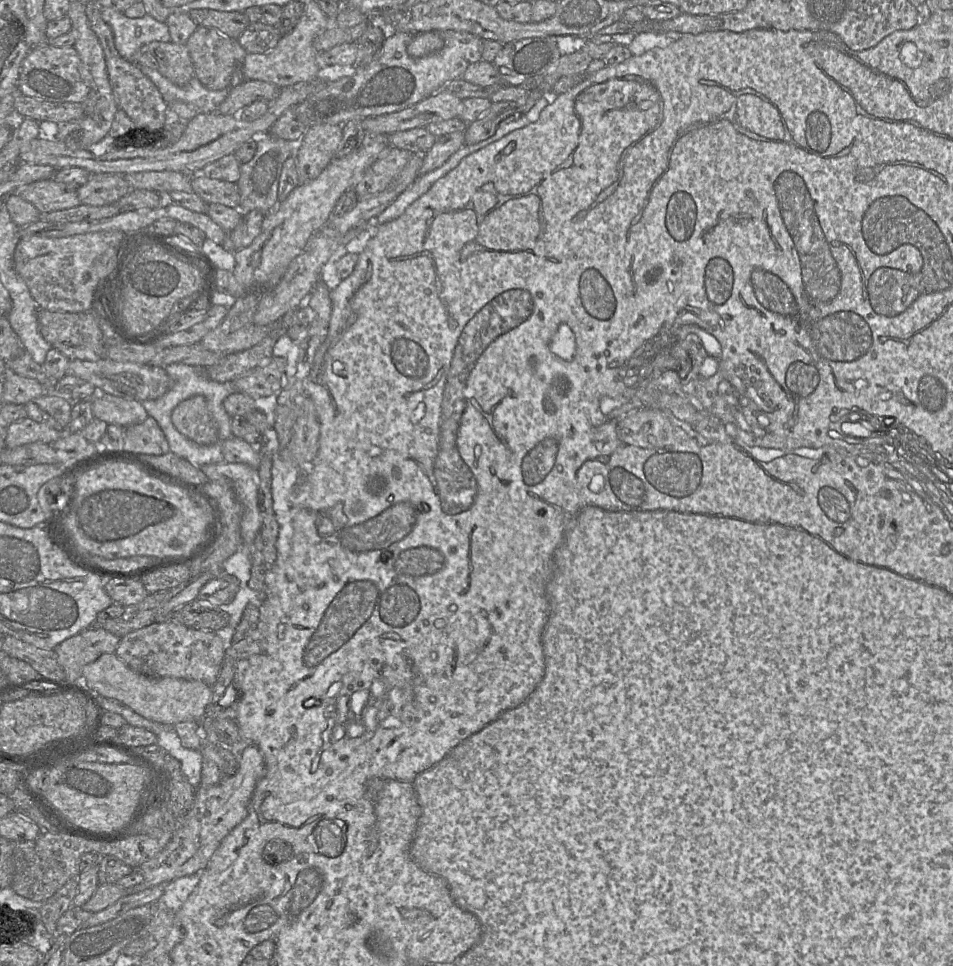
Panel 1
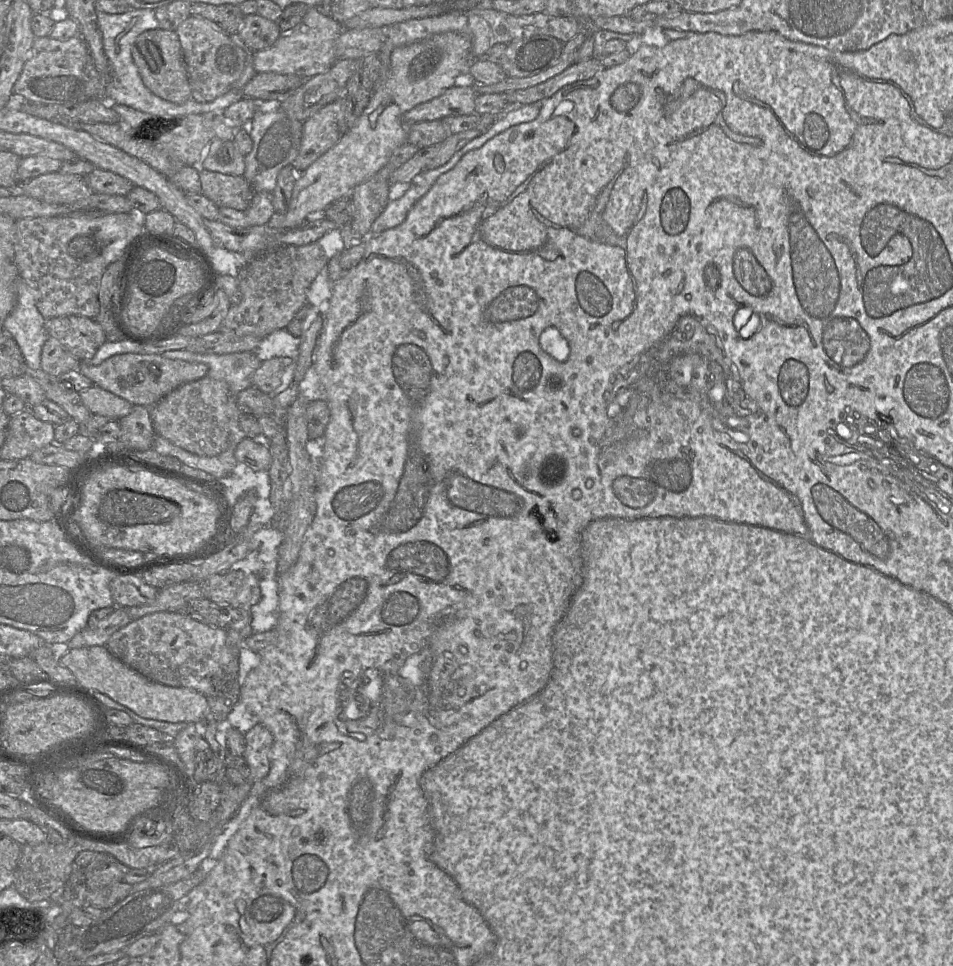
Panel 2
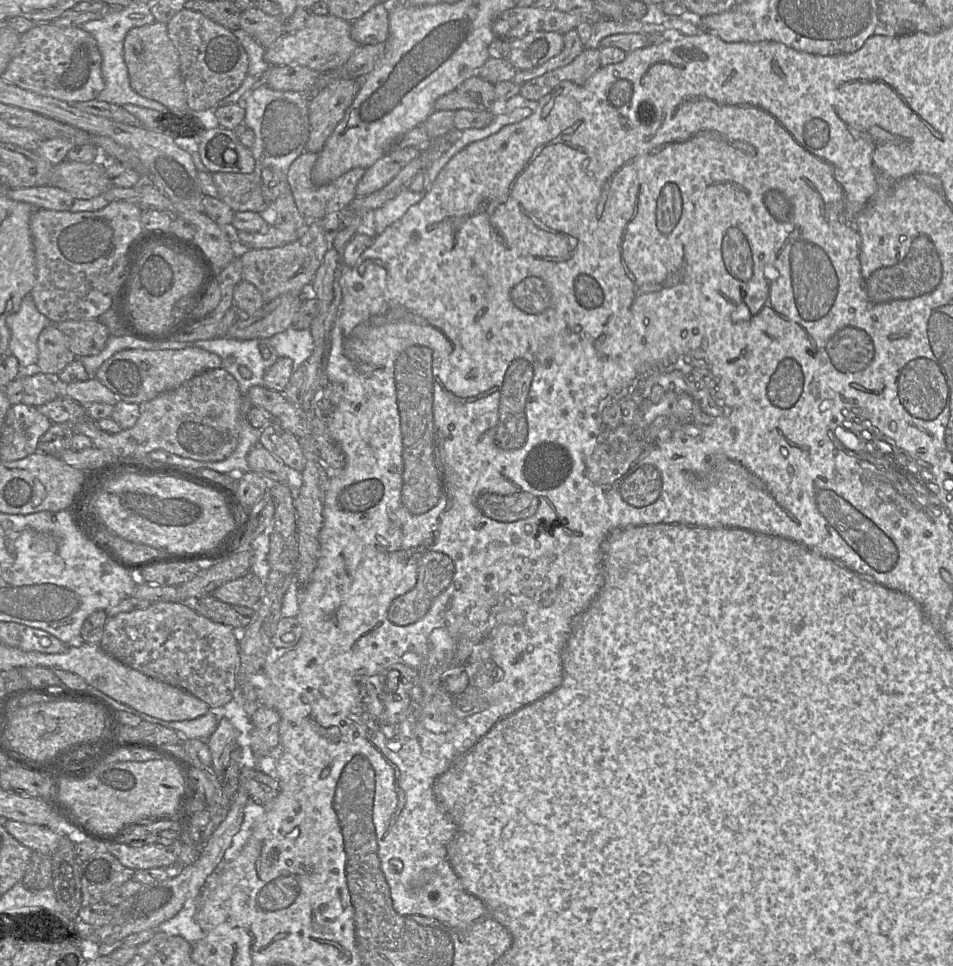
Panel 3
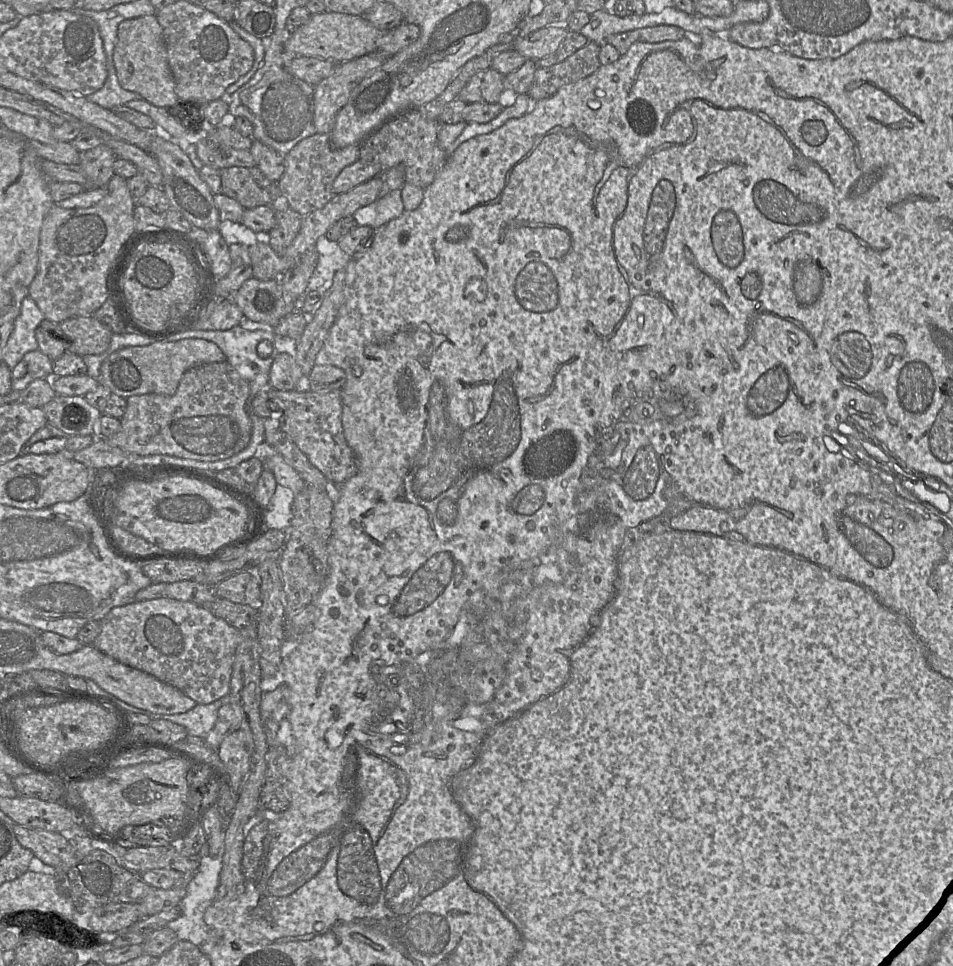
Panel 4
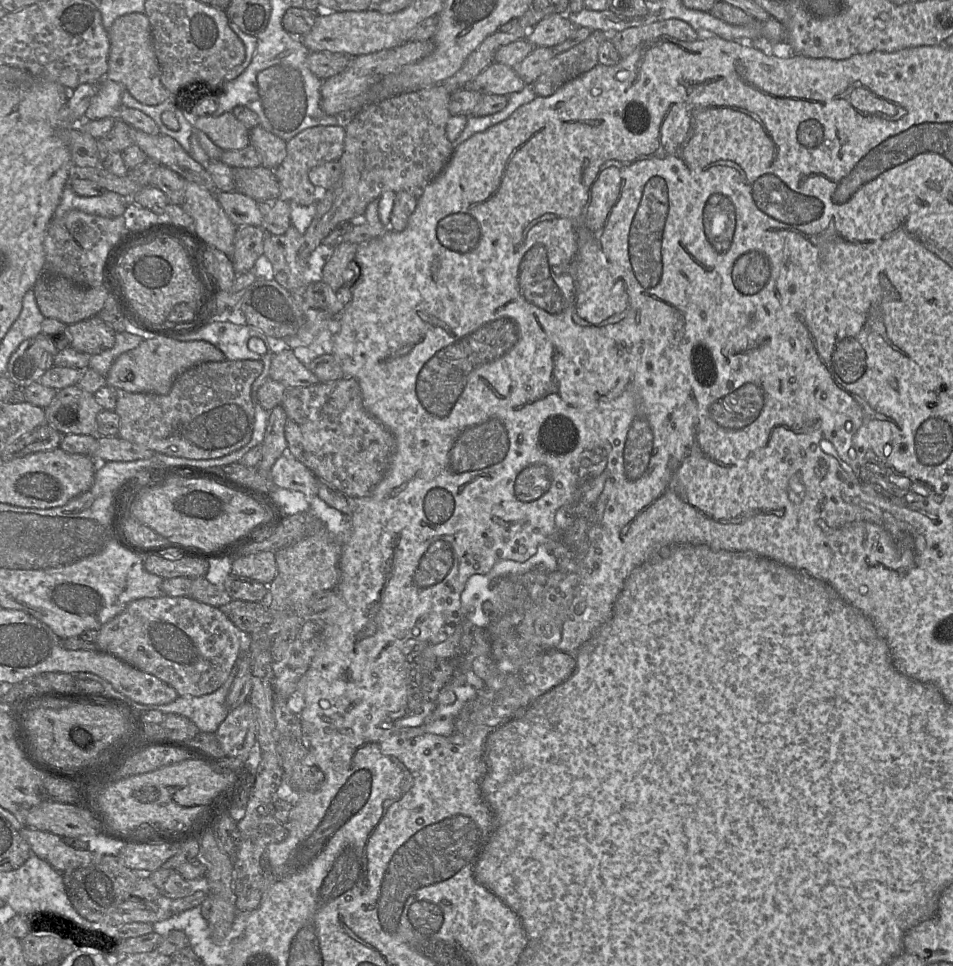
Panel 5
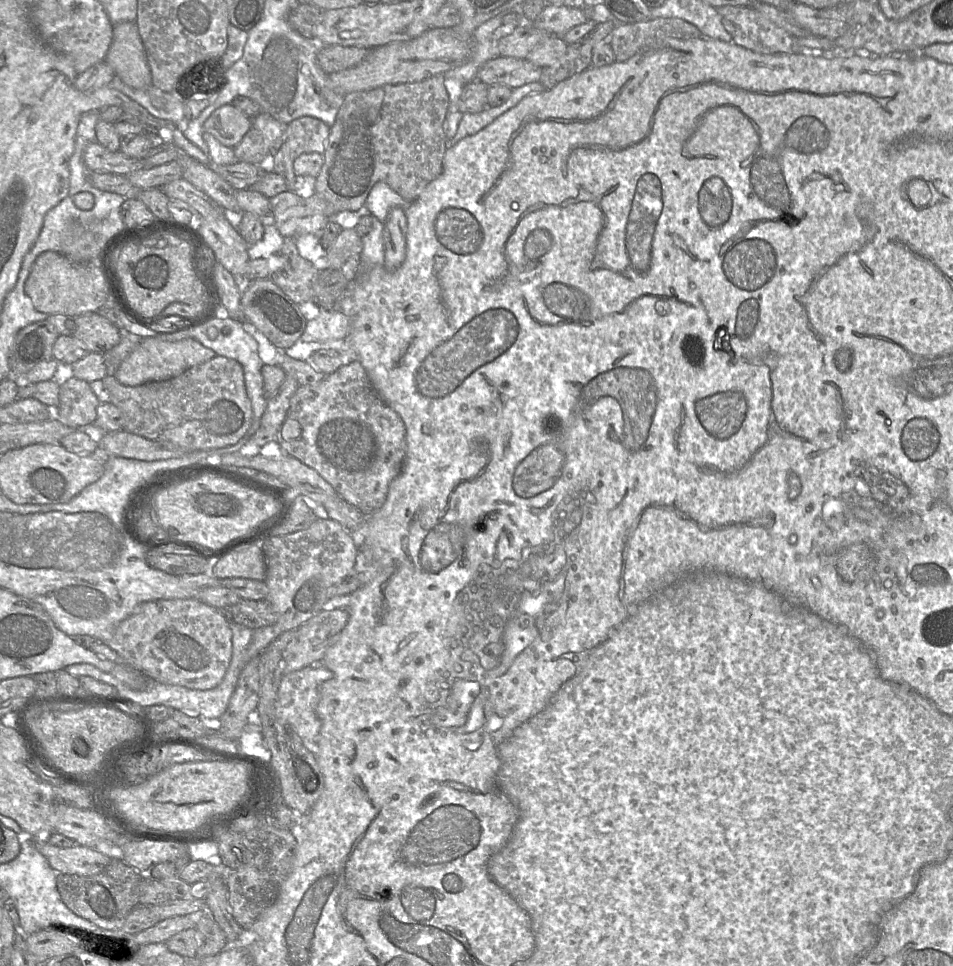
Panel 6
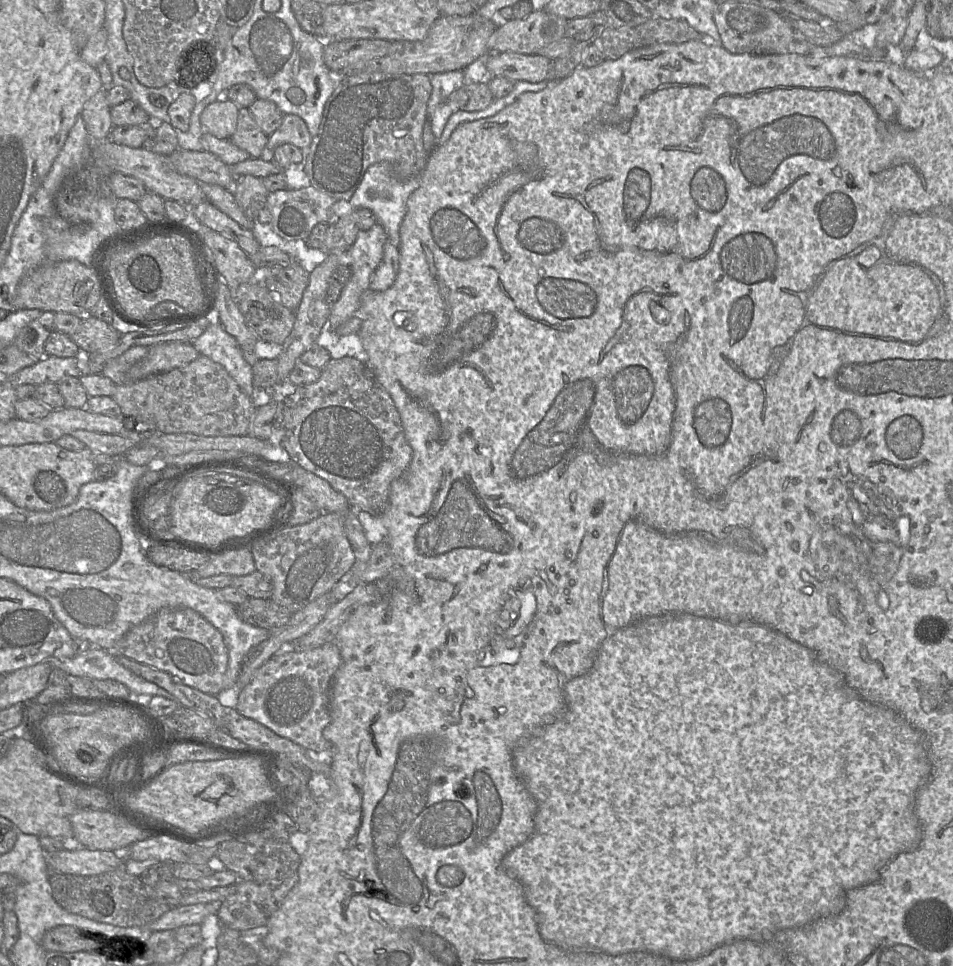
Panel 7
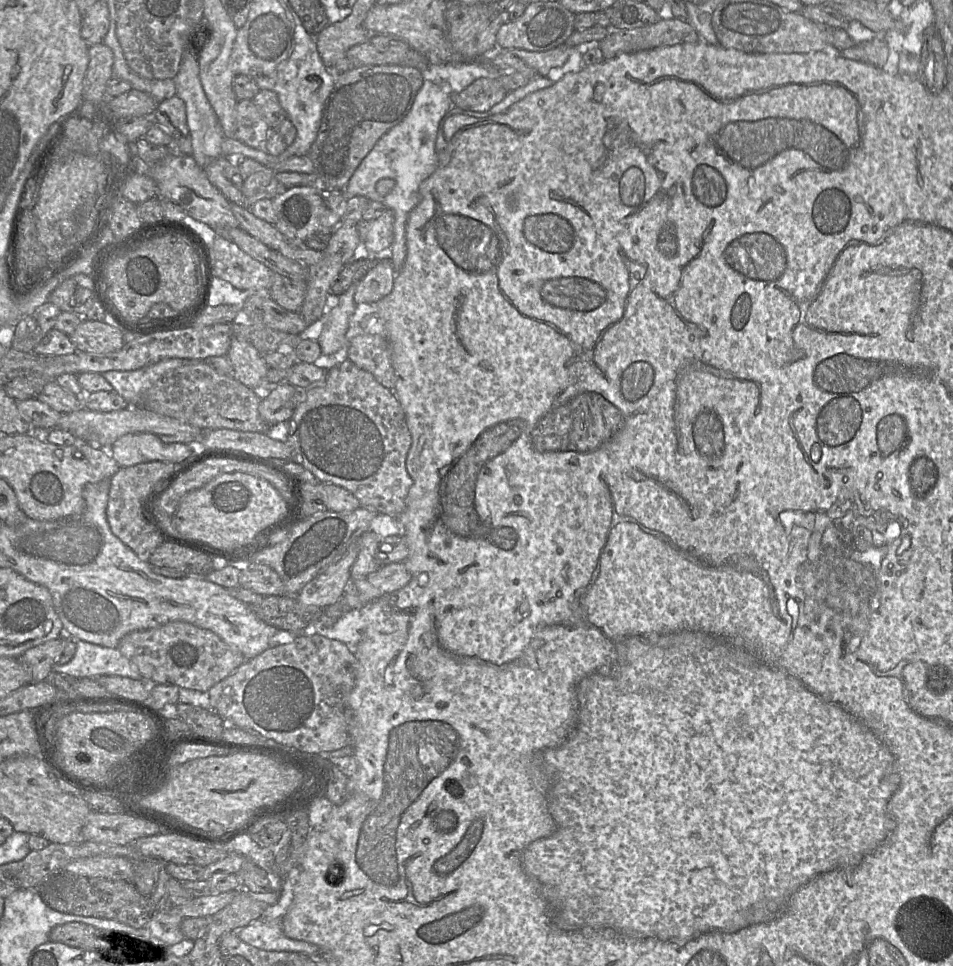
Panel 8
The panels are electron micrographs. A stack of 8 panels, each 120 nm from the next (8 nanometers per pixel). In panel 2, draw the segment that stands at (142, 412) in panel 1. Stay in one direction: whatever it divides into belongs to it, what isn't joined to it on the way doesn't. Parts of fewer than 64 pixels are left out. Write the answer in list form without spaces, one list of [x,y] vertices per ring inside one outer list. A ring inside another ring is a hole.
[[[96,385],[79,392],[79,396],[91,414],[106,416],[111,420],[127,416],[133,407],[127,400]]]

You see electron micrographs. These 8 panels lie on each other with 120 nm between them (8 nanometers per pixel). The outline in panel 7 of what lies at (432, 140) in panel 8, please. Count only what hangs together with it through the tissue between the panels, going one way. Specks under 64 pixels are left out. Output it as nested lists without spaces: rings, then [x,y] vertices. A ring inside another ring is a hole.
[[[455,70],[428,76],[432,85],[432,92],[427,105],[428,121],[431,124],[432,132],[439,145],[439,139],[448,119],[453,113],[459,110],[456,105],[456,91],[464,85],[464,73],[462,70]],[[378,162],[367,169],[349,202],[355,209],[367,208],[371,210],[375,214],[377,222],[385,228],[388,240],[396,247],[399,247],[400,229],[407,212],[407,201],[411,194],[420,187],[420,184],[421,174],[401,181],[392,175],[392,166],[389,162]]]

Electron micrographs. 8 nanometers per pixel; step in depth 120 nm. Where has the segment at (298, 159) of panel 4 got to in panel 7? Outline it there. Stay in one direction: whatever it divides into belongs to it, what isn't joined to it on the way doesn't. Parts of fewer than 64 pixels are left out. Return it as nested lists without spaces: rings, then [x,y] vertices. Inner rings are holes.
[[[286,114],[283,116],[279,128],[269,136],[263,158],[273,159],[275,148],[283,144],[292,144],[302,150],[307,150],[312,138],[313,136],[302,118],[294,114]]]

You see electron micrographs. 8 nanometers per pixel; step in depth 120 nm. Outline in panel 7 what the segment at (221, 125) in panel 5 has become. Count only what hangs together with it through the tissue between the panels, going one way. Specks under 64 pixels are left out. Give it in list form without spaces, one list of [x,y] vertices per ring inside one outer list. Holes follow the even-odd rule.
[[[218,100],[205,107],[200,116],[203,133],[208,132],[218,139],[230,139],[237,125],[239,107],[230,100]]]

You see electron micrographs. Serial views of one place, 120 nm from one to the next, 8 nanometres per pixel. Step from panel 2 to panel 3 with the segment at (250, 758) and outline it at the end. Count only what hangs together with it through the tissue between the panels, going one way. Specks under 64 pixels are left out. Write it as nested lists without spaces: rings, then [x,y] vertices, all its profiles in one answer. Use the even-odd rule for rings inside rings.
[[[261,705],[252,715],[253,729],[249,735],[243,739],[246,748],[249,748],[255,756],[255,766],[258,758],[264,758],[270,750],[279,744],[280,714],[276,709]]]

